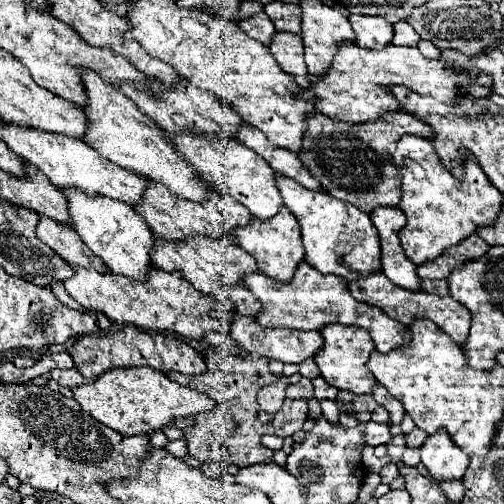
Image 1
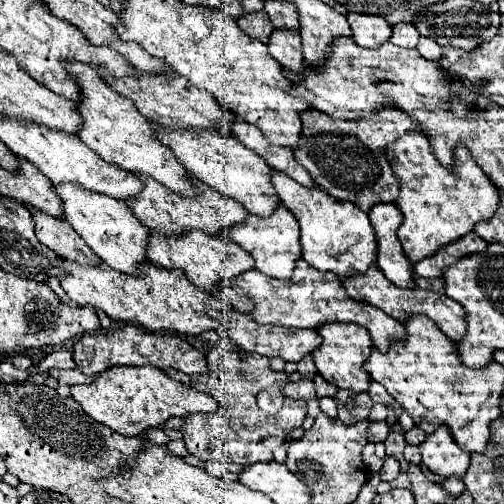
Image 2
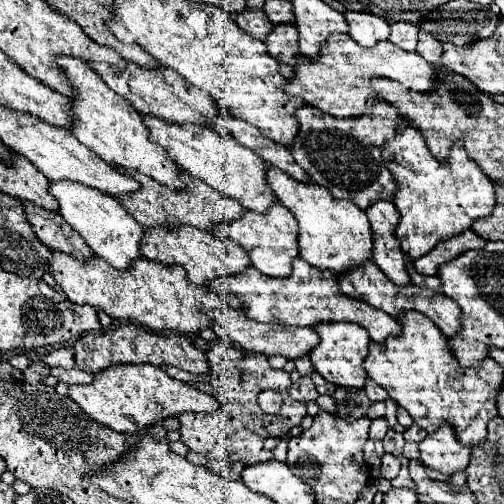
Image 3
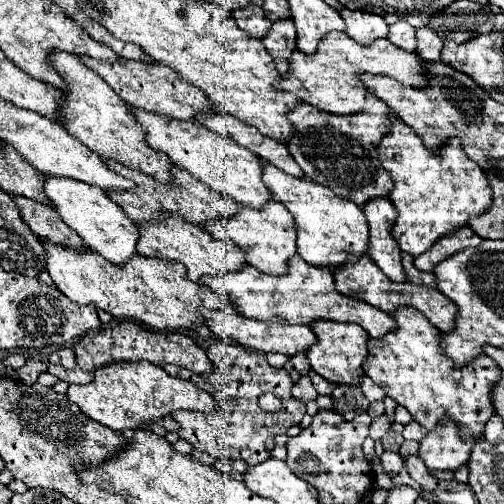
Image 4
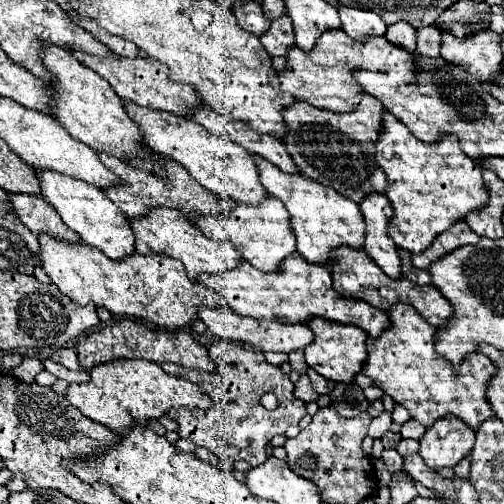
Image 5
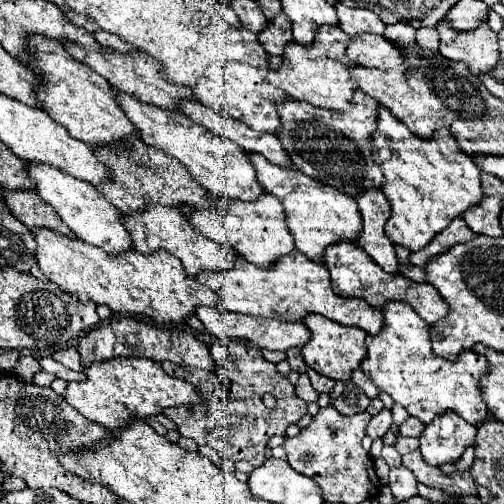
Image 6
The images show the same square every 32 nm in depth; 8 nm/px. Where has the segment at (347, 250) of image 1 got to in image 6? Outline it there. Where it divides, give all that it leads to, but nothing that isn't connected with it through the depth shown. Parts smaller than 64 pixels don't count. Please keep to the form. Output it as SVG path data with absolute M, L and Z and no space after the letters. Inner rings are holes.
M250 154L252 164L256 164L256 174L262 184L262 188L276 196L286 210L288 216L288 228L292 236L296 238L296 250L308 256L308 260L320 262L324 258L324 250L338 242L352 242L356 244L362 232L362 220L356 200L350 196L344 196L342 192L336 192L336 188L328 188L326 184L320 184L318 180L312 180L310 176L304 176L296 168L280 168L272 162L268 162L260 154Z

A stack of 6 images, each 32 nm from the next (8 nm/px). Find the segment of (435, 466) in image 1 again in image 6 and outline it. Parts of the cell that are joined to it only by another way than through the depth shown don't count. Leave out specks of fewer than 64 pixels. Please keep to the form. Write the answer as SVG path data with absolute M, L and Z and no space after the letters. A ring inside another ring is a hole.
M447 412L437 416L422 432L420 454L430 466L440 468L442 464L454 464L462 458L464 450L474 444L474 436L476 428L472 428L472 424Z

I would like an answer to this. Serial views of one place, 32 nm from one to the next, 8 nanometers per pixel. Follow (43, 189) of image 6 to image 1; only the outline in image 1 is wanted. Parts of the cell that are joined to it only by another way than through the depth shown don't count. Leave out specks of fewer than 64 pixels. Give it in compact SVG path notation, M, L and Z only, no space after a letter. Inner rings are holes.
M68 188L62 190L68 198L68 212L74 222L74 230L82 238L82 242L98 256L102 262L120 276L132 278L132 280L146 280L148 272L152 268L150 250L154 248L156 236L146 224L146 220L128 204L120 204L120 200L112 198L86 198L84 192L68 192Z

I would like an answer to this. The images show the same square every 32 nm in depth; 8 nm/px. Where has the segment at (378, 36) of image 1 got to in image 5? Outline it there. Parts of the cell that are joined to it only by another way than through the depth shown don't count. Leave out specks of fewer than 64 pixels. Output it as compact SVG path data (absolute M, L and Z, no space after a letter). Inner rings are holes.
M340 6L338 12L344 24L344 32L356 42L366 42L366 38L370 36L386 34L386 24L376 12L356 10L356 8L346 8L346 6Z

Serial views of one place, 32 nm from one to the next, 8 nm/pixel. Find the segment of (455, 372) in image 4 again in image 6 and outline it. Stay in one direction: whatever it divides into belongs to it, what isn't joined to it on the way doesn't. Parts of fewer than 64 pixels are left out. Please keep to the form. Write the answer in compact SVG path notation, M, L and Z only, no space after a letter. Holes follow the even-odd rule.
M396 302L382 312L384 326L380 334L366 340L368 356L362 362L364 374L422 424L430 424L436 416L448 410L456 412L472 426L482 424L490 414L480 390L480 380L490 372L488 360L482 354L464 352L464 356L452 364L450 360L434 354L430 342L430 326L408 304Z

